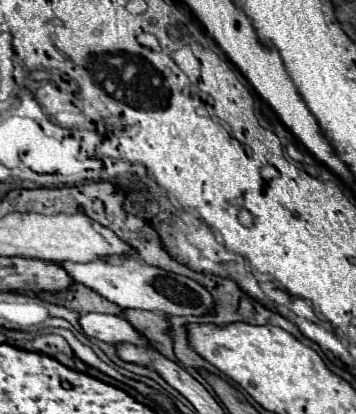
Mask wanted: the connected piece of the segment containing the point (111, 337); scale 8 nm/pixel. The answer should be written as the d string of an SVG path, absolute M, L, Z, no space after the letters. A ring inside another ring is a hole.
M88 312L88 314L78 314L78 324L88 338L96 338L96 340L102 340L108 344L132 342L132 344L146 346L144 336L140 332L136 332L122 316Z

